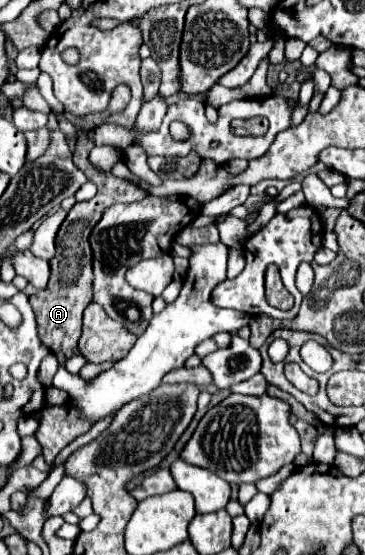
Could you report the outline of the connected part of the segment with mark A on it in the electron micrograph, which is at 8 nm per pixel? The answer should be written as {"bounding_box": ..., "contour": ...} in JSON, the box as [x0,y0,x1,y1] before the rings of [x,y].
{"bounding_box":[29,134,147,358],"contour":[[[79,134],[77,144],[75,144],[75,152],[73,152],[73,162],[79,170],[83,170],[87,174],[87,178],[99,188],[95,198],[75,204],[59,234],[57,234],[57,254],[55,258],[49,262],[51,264],[51,280],[49,286],[43,292],[37,292],[35,296],[29,298],[35,318],[37,318],[37,332],[39,332],[39,340],[53,352],[65,352],[67,358],[77,356],[79,348],[77,348],[77,340],[81,336],[81,318],[83,318],[83,310],[87,308],[87,304],[91,302],[93,296],[93,272],[91,272],[91,246],[89,246],[89,234],[93,230],[93,226],[99,222],[101,212],[117,202],[137,202],[143,200],[147,196],[147,192],[137,186],[135,182],[123,180],[113,176],[111,172],[101,172],[97,170],[91,162],[89,162],[89,152],[93,148],[93,140],[87,134]]]}

